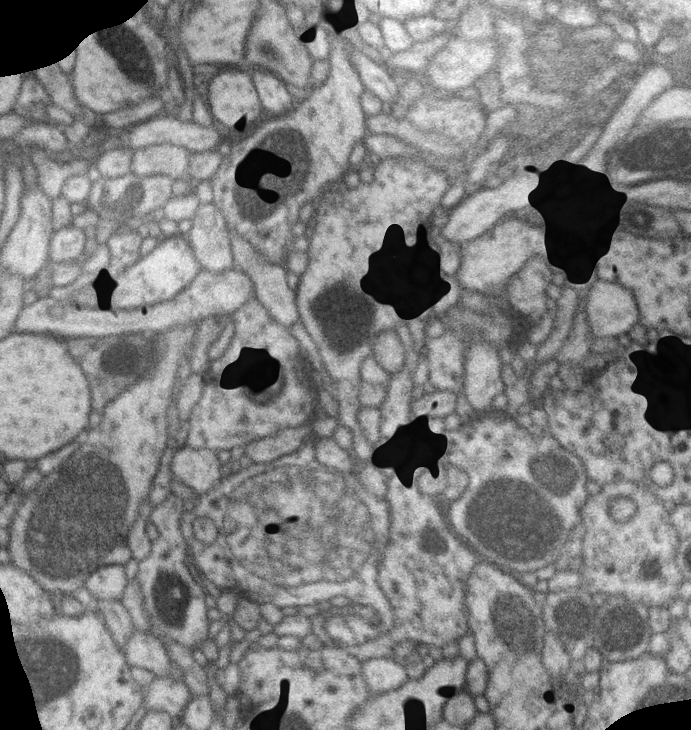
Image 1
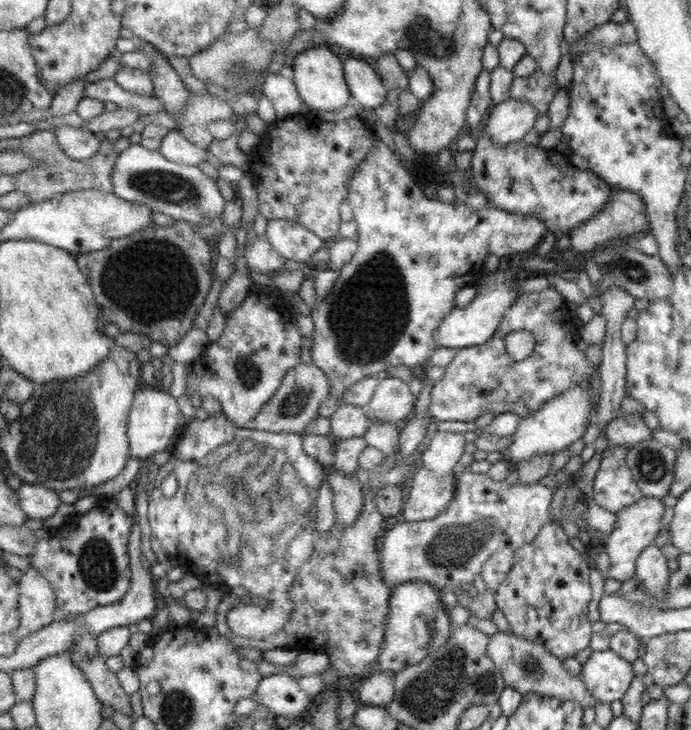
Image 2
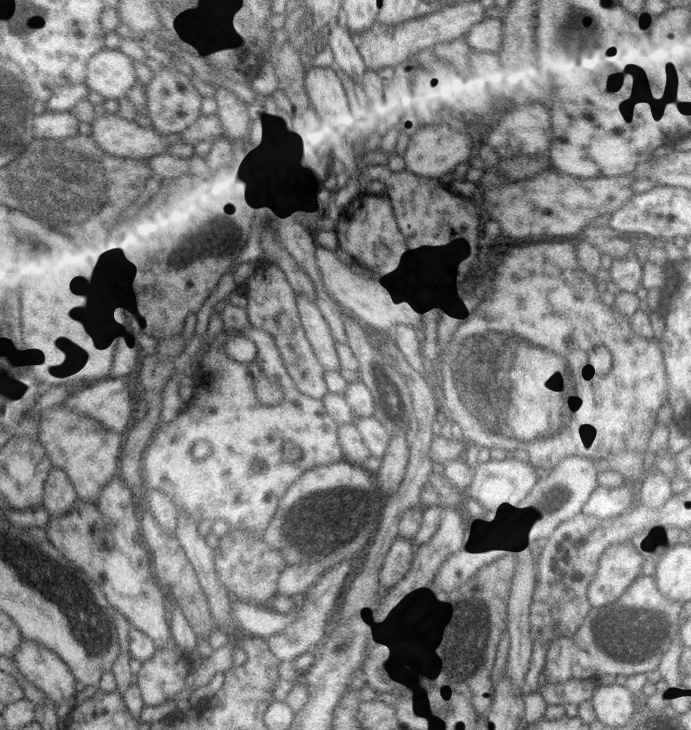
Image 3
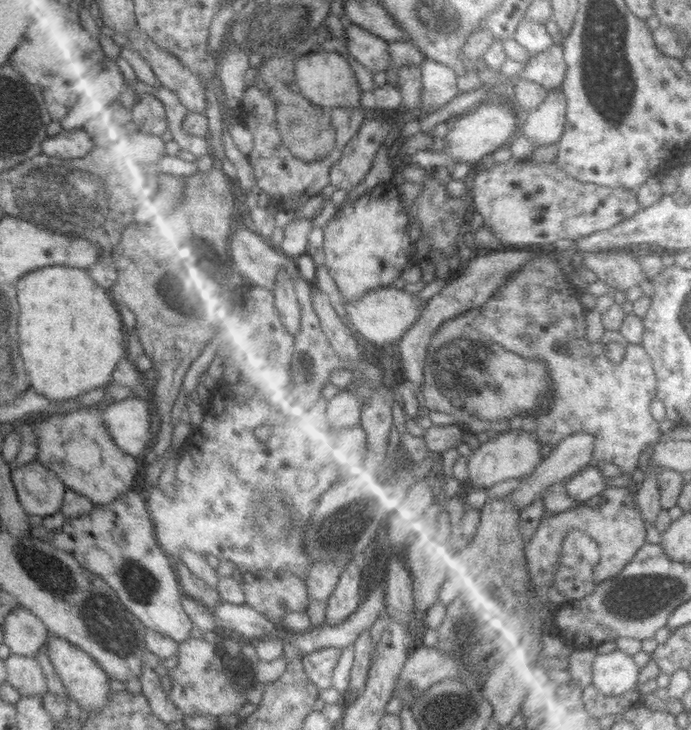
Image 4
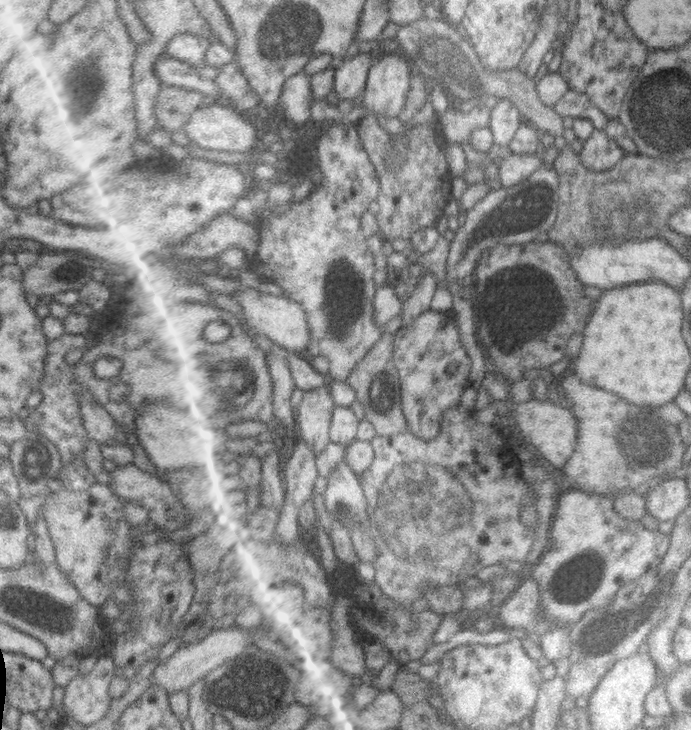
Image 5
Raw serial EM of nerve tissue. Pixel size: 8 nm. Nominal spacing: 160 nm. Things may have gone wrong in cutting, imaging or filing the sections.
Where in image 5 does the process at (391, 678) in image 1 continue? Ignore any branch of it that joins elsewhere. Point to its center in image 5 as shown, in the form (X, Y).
(384, 714)

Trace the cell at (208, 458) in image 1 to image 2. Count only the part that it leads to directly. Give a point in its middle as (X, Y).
(153, 419)

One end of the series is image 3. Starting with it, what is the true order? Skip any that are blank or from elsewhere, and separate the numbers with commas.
3, 4, 5, 2, 1

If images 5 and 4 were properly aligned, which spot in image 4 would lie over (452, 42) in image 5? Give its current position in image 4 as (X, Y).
(234, 29)

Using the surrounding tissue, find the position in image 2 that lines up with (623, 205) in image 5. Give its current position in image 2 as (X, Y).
(44, 178)

